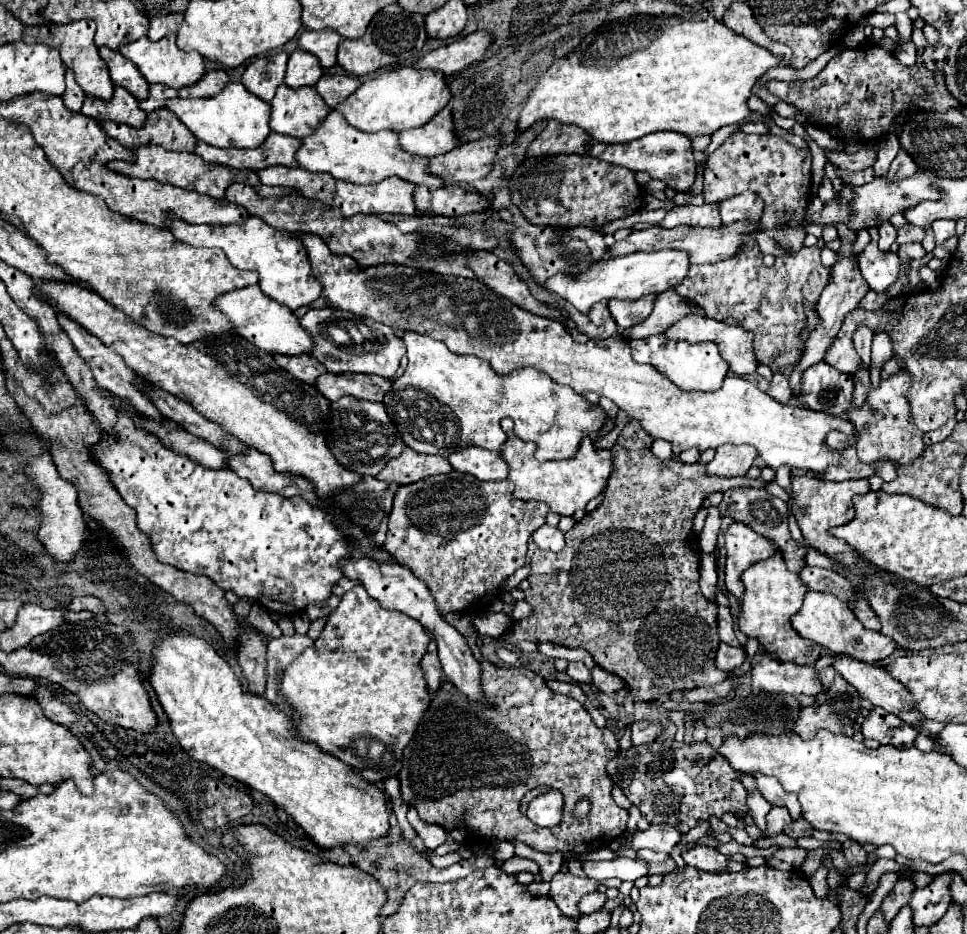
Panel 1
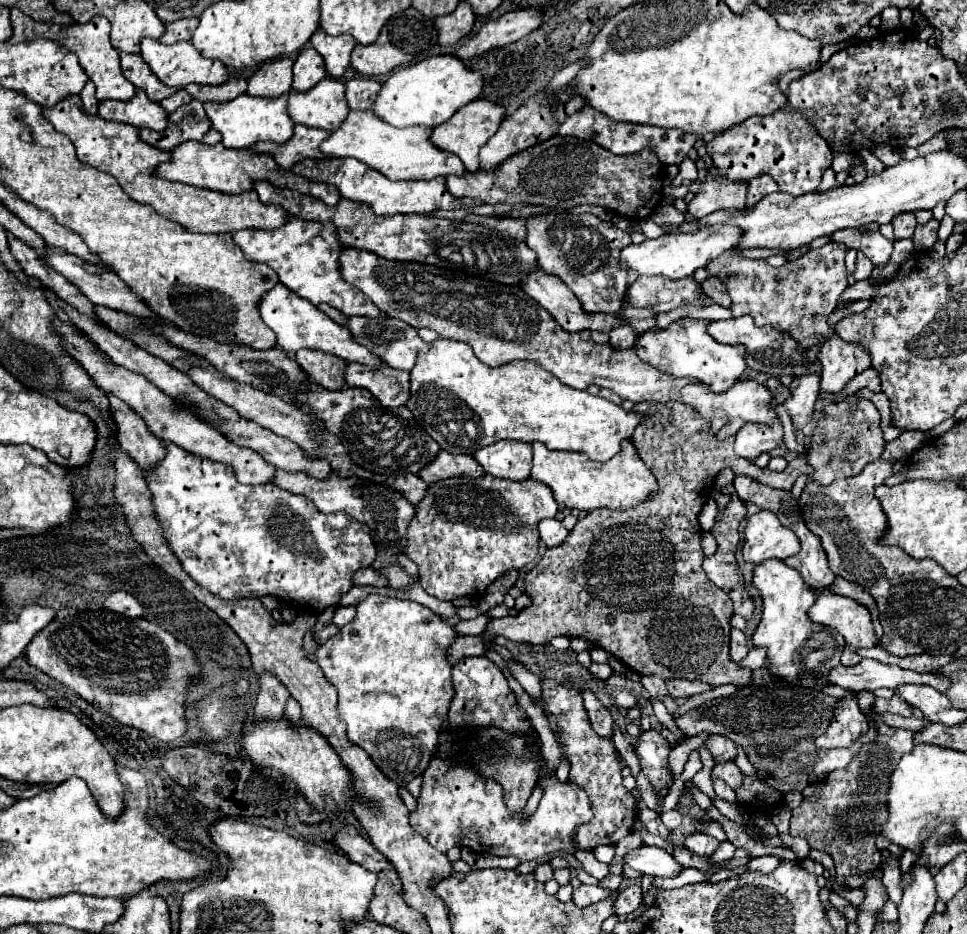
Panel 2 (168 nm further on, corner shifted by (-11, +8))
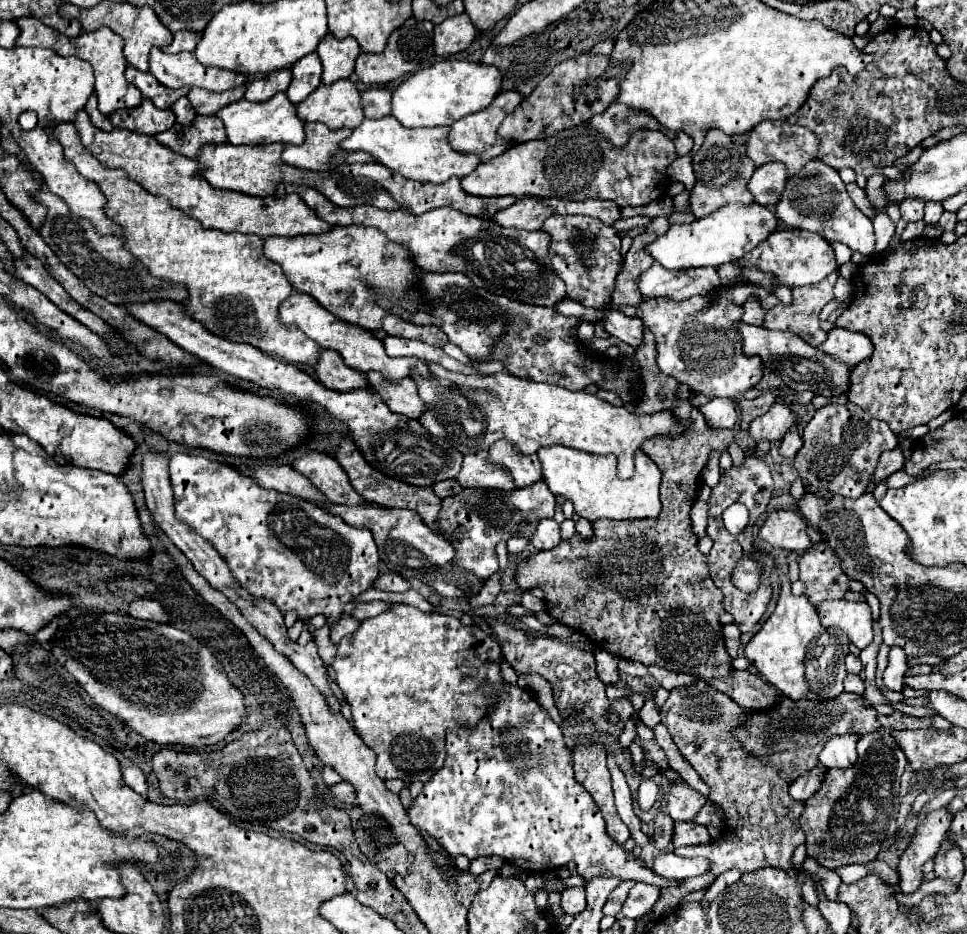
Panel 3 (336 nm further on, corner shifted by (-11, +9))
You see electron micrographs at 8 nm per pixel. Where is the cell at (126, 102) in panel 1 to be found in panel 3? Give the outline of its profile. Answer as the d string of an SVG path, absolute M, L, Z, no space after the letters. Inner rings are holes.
M146 97L142 99L142 103L136 109L118 109L108 119L112 121L114 127L144 133L144 135L162 133L162 131L170 129L176 121L176 117L170 109L164 109L164 111L156 109L152 105L152 101L148 101Z

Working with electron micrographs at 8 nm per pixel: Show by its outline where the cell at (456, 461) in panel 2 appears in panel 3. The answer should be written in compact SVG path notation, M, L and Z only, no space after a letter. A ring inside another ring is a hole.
M486 451L466 455L462 461L462 469L456 477L456 481L462 487L478 487L478 489L502 489L510 491L514 489L512 477L504 473L504 469L494 467L486 461Z

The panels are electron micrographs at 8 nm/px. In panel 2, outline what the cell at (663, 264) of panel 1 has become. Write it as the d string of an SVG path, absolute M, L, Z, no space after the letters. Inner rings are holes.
M706 226L688 234L664 234L656 240L644 240L642 244L630 244L620 252L620 266L624 270L636 270L638 274L660 274L672 280L692 276L698 268L716 260L724 252L730 252L738 246L742 230L736 226Z

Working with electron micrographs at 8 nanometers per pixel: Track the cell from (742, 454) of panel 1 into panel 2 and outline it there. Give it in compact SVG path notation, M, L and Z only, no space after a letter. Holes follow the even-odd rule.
M780 420L772 424L748 422L736 434L736 454L742 458L756 458L762 452L770 452L782 444L782 424Z

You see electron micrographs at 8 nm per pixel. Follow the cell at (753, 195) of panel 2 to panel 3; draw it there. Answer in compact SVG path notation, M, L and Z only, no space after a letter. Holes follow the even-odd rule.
M766 163L758 167L748 181L754 201L764 207L774 207L786 185L786 167L782 163Z

